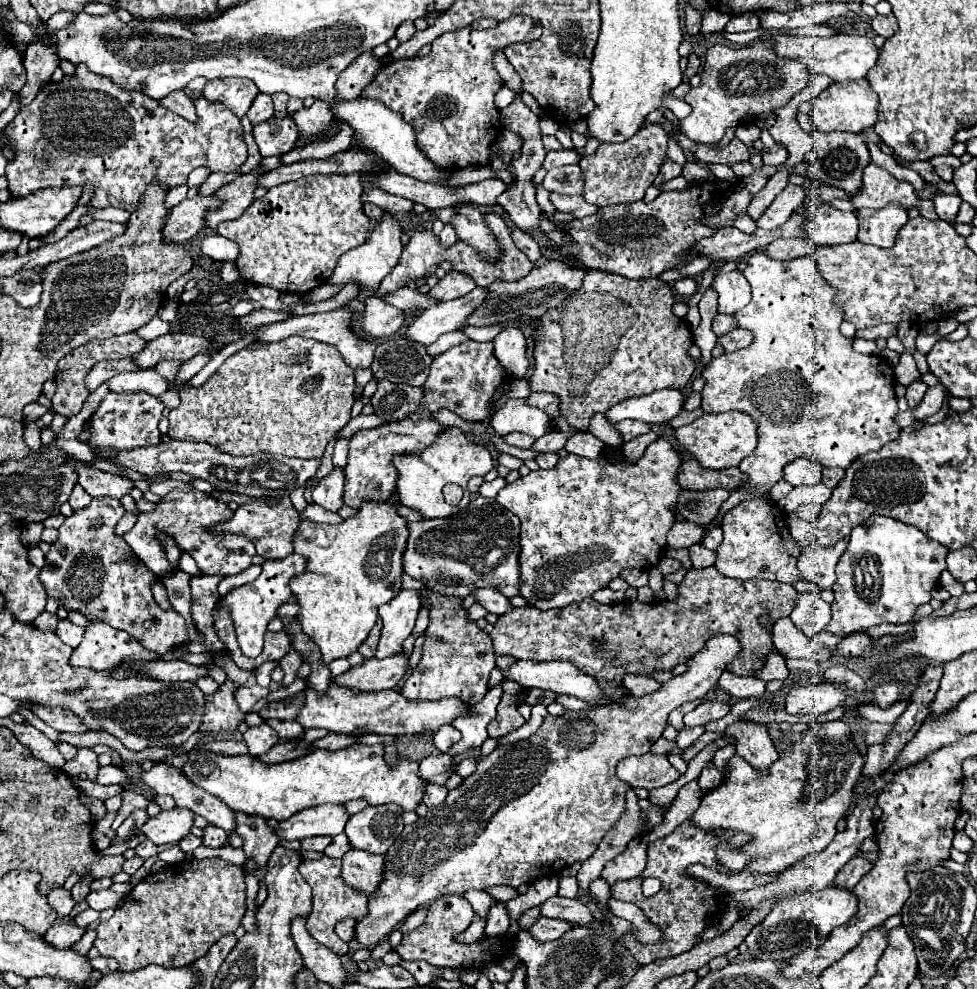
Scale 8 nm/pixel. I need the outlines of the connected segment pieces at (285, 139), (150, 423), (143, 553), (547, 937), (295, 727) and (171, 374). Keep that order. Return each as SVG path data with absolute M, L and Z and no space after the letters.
M290 115L284 119L272 117L260 125L254 125L254 141L260 147L260 155L284 155L294 149L296 139L298 139L298 127Z
M108 393L100 409L88 419L90 423L90 445L102 447L102 449L136 449L144 445L158 445L160 443L160 431L158 421L162 417L164 405L148 395L148 393L136 393L136 395L116 395Z
M190 487L188 491L174 489L156 503L154 511L138 515L136 525L128 533L124 533L124 541L140 557L140 561L148 565L158 577L163 577L171 571L164 545L156 537L160 531L170 535L182 551L190 553L204 575L238 575L252 565L252 557L256 555L254 545L244 535L214 535L210 531L212 525L226 523L230 515L230 507L208 493L200 493L194 487Z
M540 917L528 931L534 939L538 941L554 941L560 939L572 925L568 921L562 919L548 919L548 917Z
M268 719L266 721L272 729L276 729L280 739L298 739L304 733L304 727L298 721L280 721L280 719Z
M162 359L162 363L156 365L156 371L160 373L160 377L166 379L168 389L176 387L176 375L178 375L180 365L182 365L182 361L176 361L176 359Z

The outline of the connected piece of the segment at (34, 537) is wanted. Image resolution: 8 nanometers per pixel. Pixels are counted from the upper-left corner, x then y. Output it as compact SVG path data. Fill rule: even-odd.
M41 522L29 523L23 526L20 536L20 541L26 545L26 547L34 547L38 541L41 540L41 534L44 530L44 526Z

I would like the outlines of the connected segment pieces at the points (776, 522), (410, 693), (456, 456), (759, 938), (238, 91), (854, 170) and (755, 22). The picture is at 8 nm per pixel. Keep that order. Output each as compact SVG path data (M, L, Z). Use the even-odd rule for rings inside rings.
M746 499L726 513L722 521L724 541L716 549L716 569L740 581L748 579L770 579L778 583L794 585L800 581L800 571L796 567L800 545L790 537L784 513L774 501L768 499Z
M430 589L428 597L422 597L422 603L426 603L426 599L432 603L432 607L430 625L426 629L422 647L424 653L400 693L410 701L438 701L444 697L458 697L464 703L476 705L486 695L490 671L496 667L494 651L490 647L490 635L478 629L478 625L466 617L462 599L436 595Z
M444 427L442 435L420 455L400 455L394 459L394 467L398 469L398 501L422 515L422 519L438 519L450 517L456 511L464 509L470 503L470 493L466 483L480 475L484 477L492 469L492 457L484 445L472 441L472 437L464 435L456 427ZM446 483L456 483L464 489L464 497L458 507L450 507L444 497L442 489Z
M838 885L826 887L822 891L804 891L792 899L782 899L774 905L772 913L746 937L748 951L754 959L790 959L798 955L798 951L822 945L830 931L854 917L856 911L858 901L854 891L842 889Z
M214 79L208 81L202 91L204 99L226 105L238 119L242 119L248 113L256 95L258 89L248 79Z
M814 131L812 137L814 137L814 151L818 151L820 157L810 163L808 175L818 179L820 183L838 187L838 189L848 191L848 193L858 191L858 187L862 183L862 171L870 161L864 137L856 135L856 133L840 133L840 131L836 131L836 133Z
M746 13L746 15L738 15L738 17L732 17L724 31L728 33L734 33L734 31L752 31L752 29L760 29L760 19L756 13Z

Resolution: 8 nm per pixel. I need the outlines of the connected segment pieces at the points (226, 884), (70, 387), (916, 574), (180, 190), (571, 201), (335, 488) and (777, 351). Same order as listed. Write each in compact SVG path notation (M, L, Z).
M184 859L180 863L170 865L162 873L150 875L150 881L148 877L140 881L116 907L116 913L108 921L102 921L96 927L98 937L94 941L94 947L100 951L100 955L118 959L122 971L142 969L152 963L162 967L182 967L206 955L206 951L222 935L234 933L244 913L246 913L246 883L240 865L232 865L224 859L202 859L202 861Z
M126 333L126 335L118 335L118 337L110 337L110 339L92 339L90 343L76 347L74 351L70 351L66 357L62 357L58 361L58 369L56 369L56 393L50 399L52 403L52 411L62 415L62 417L72 417L78 415L82 405L86 403L90 391L84 383L86 371L90 371L90 367L94 367L96 363L104 361L104 359L122 359L122 357L134 357L138 355L138 351L144 351L146 347L146 339L142 339L138 333Z
M880 515L854 527L848 549L836 565L838 581L832 587L832 619L826 631L832 635L850 635L868 631L874 625L904 625L912 621L916 609L928 603L940 573L946 569L948 549L930 541L920 529Z
M181 185L170 189L166 196L166 206L168 208L172 208L178 205L178 203L186 198L188 189L187 185Z
M550 193L550 201L558 211L564 213L572 213L572 217L586 217L586 215L594 215L598 209L590 203L584 201L582 195L574 195L574 197L562 197L558 193Z
M334 469L326 479L320 481L320 485L312 491L312 497L314 497L314 503L328 509L328 511L334 511L338 513L340 507L344 505L344 499L342 499L342 493L344 493L344 471L342 469Z
M756 251L748 257L744 275L752 287L752 301L736 311L734 317L740 327L754 333L754 341L746 349L712 359L702 371L702 377L706 379L702 389L702 409L706 413L736 409L748 413L758 423L758 447L738 465L746 475L740 489L756 495L768 493L782 479L784 467L798 457L818 461L822 467L846 469L854 459L878 451L882 445L898 439L896 383L882 373L880 357L856 353L852 349L852 339L846 339L840 333L842 311L834 305L836 289L822 279L814 257L808 255L794 261L776 261L770 259L766 251Z

